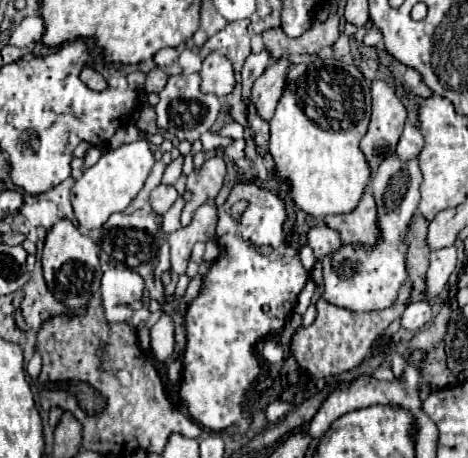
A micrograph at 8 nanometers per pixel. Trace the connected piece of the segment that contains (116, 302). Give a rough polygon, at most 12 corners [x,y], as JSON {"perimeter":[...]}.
{"perimeter":[[124,268],[102,276],[108,322],[130,322],[144,280]]}

